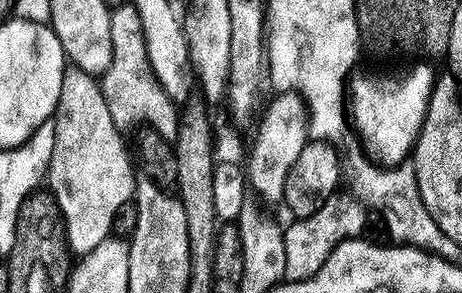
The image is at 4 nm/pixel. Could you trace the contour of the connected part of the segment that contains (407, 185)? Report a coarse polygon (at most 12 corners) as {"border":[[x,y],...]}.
{"border":[[360,138],[342,154],[356,199],[388,210],[397,239],[416,243],[422,214],[415,164],[377,166]]}

